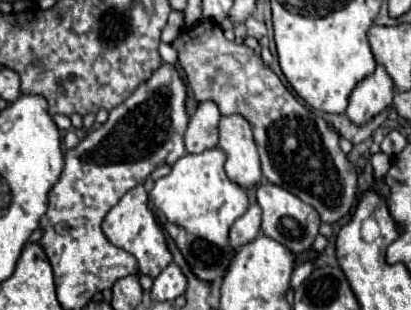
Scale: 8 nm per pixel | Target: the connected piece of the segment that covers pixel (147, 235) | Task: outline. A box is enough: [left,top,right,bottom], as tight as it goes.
[102,184,172,278]

